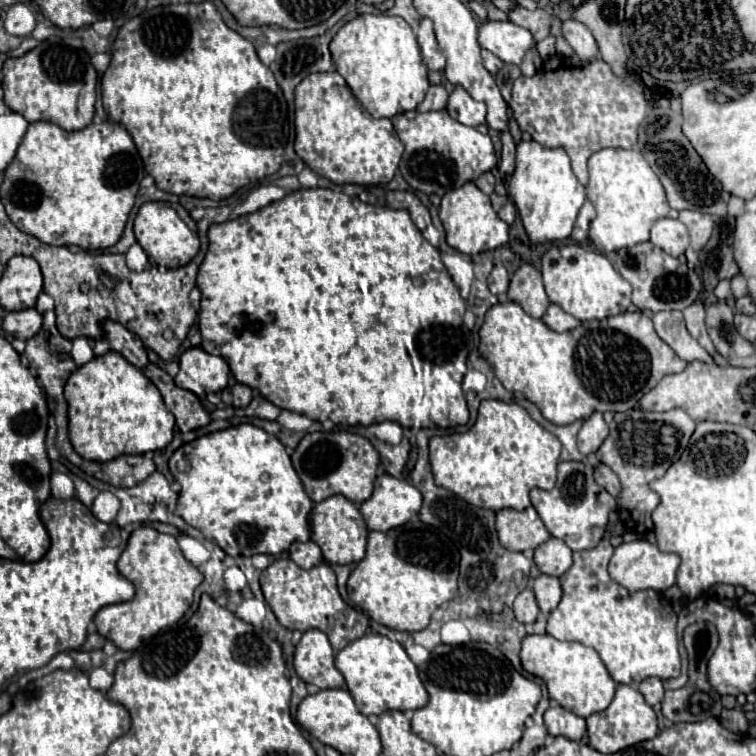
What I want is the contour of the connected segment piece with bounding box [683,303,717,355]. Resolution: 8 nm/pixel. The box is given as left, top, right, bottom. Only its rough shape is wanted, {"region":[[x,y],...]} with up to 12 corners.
{"region":[[693,303],[683,311],[687,329],[701,347],[717,355],[705,327],[705,305]]}

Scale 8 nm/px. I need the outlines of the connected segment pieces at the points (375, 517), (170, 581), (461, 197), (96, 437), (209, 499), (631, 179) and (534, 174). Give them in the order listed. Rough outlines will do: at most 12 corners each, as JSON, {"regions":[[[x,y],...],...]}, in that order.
{"regions":[[[383,473],[359,507],[367,529],[389,531],[421,509],[421,493]],[[131,533],[117,569],[135,599],[103,607],[97,633],[121,651],[177,623],[199,569],[177,539]],[[473,181],[447,191],[439,217],[449,247],[477,255],[509,239]],[[123,355],[65,385],[69,439],[91,461],[159,451],[175,419]],[[241,423],[171,455],[175,515],[225,553],[309,541],[285,447]],[[639,151],[589,157],[589,237],[601,253],[649,241],[669,215]],[[517,145],[509,195],[531,243],[567,239],[585,187],[563,149]]]}

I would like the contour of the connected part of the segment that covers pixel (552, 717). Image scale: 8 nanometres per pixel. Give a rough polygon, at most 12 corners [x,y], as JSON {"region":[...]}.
{"region":[[559,705],[545,711],[549,735],[579,741],[585,719]]}

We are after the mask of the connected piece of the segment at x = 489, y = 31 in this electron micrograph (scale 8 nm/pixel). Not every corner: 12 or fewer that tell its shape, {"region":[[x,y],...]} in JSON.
{"region":[[511,21],[479,25],[479,45],[519,65],[533,35]]}

